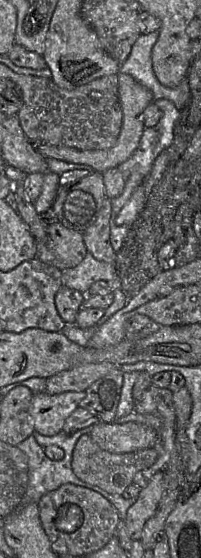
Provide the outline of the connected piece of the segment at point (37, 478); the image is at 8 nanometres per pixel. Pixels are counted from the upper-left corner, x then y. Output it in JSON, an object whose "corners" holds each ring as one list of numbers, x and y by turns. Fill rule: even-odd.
{"corners":[[91,426,86,428,82,428,77,430,72,434,66,434,62,431,57,433,56,435,52,436,45,436,36,431,34,431,30,436,28,436,25,440,18,443,16,446,23,451,27,458,28,458,28,486,26,492,23,496,23,503,22,505,29,504,29,503,38,503,40,498,46,494,47,492,53,491,60,487,62,484,72,483,81,487,85,487,91,489,106,499,108,499,111,504,117,509,119,519,125,520,126,513,129,507,131,507,137,500,137,498,129,498,126,499,121,495,113,495,105,490,99,488,98,486,89,484,80,480,73,472,71,461,72,461,72,453,75,447,77,440,82,435,89,435,91,431],[49,445,56,445,60,447,64,451,64,456,60,460,51,460,49,459,44,453,44,447]]}

